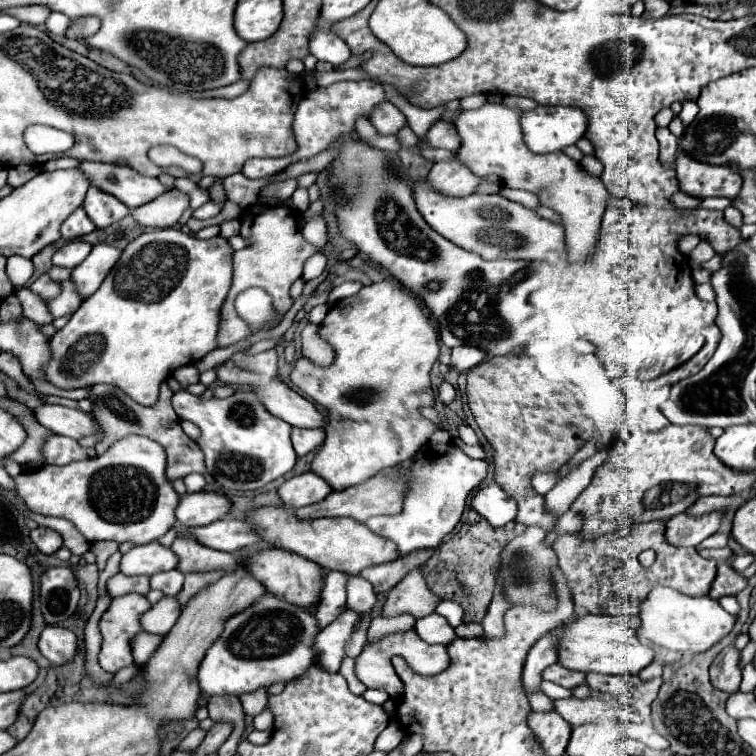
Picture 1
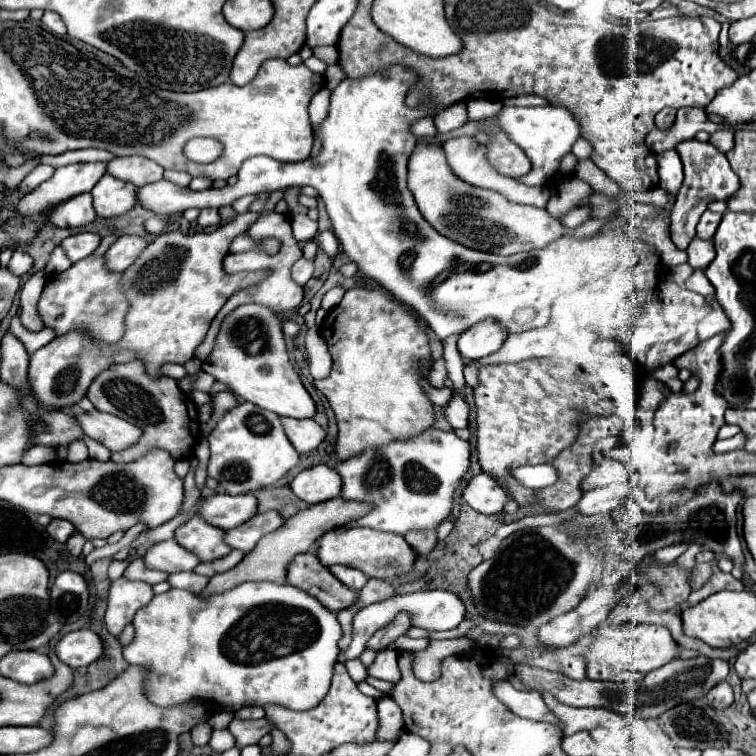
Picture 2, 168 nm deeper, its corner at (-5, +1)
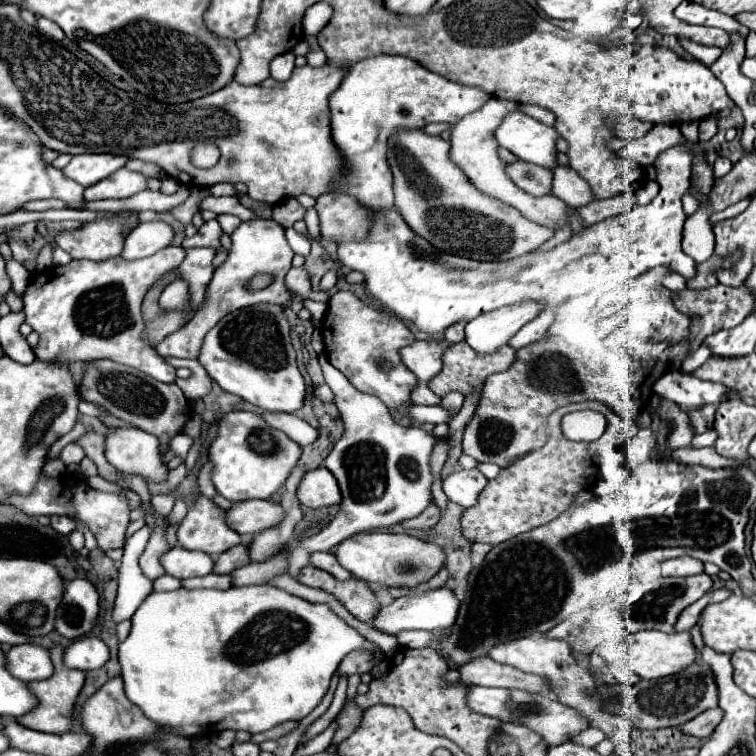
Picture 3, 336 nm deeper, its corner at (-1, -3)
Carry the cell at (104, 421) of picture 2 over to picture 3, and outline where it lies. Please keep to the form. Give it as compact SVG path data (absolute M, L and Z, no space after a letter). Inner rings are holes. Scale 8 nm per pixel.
M116 429L106 435L106 459L118 471L140 475L148 483L162 483L168 477L158 437L142 429Z

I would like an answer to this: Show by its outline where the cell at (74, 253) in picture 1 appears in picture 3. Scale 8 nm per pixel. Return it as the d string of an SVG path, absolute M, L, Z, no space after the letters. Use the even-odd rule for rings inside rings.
M130 211L128 217L120 213L110 219L88 221L78 229L60 231L54 239L56 247L64 249L72 259L106 261L118 257L124 249L124 239L138 225L138 213Z

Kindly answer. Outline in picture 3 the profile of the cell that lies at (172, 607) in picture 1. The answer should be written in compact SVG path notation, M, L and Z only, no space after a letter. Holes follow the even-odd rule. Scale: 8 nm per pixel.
M248 585L248 587L230 587L226 591L210 591L210 589L202 589L202 591L190 591L190 589L176 589L176 591L168 591L168 593L158 593L152 591L144 603L138 607L138 611L132 617L132 631L130 635L120 643L120 651L118 651L118 659L122 665L122 679L124 679L124 691L126 697L142 709L142 713L154 721L156 725L166 727L170 733L178 735L178 737L214 737L220 731L232 729L232 731L248 731L248 733L262 733L268 731L284 721L300 721L304 719L308 713L312 713L312 709L322 701L322 697L326 695L328 687L330 687L330 679L334 675L334 671L338 669L338 665L342 663L342 659L352 653L352 651L366 651L372 657L376 657L376 653L380 653L380 647L374 645L372 641L364 639L354 627L350 627L346 621L342 621L328 605L324 603L310 603L304 601L296 595L290 595L278 587L272 585Z

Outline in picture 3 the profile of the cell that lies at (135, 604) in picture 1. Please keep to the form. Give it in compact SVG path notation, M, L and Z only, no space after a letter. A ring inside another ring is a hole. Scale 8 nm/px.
M142 527L128 539L124 547L122 567L118 573L118 597L112 613L116 623L124 619L132 619L140 603L146 599L146 593L152 593L152 581L146 579L146 575L138 565L138 559L146 549L150 533L152 533L150 527Z

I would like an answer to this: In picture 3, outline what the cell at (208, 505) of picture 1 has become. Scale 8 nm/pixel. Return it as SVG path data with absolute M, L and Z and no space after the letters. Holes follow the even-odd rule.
M252 499L252 501L234 503L234 507L226 515L226 521L236 533L246 537L262 533L262 529L272 529L284 519L284 515L286 511L282 509L280 503Z

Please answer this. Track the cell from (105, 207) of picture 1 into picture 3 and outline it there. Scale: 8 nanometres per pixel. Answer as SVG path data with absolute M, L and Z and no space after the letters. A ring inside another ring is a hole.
M118 169L110 177L90 185L84 191L86 201L98 201L98 199L126 199L140 191L148 189L148 177L136 171Z

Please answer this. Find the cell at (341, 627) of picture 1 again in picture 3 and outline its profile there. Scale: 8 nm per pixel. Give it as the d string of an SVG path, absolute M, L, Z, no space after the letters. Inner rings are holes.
M440 587L440 589L432 589L414 597L400 597L396 599L392 605L382 607L380 613L376 615L376 619L372 621L372 625L384 633L400 633L406 629L422 629L422 631L446 631L450 629L450 625L454 625L456 615L458 615L458 597L452 589L448 587Z

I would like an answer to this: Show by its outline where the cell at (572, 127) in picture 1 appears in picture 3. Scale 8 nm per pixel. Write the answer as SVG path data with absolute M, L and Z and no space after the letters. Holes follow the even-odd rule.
M516 111L508 115L496 129L500 147L512 151L518 159L554 169L556 163L556 139L558 131L548 127L530 115Z

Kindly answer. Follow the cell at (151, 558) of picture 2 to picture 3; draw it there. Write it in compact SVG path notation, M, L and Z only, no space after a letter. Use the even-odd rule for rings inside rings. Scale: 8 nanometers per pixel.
M180 545L172 547L166 557L162 557L162 565L168 575L176 579L190 579L198 575L208 575L214 569L214 559L202 551L186 551Z

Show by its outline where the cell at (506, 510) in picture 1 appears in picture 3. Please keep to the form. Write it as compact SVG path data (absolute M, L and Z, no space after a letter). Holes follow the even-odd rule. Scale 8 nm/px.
M460 469L442 481L442 491L450 501L466 509L470 505L476 505L478 493L486 487L486 483L488 479L478 469Z

